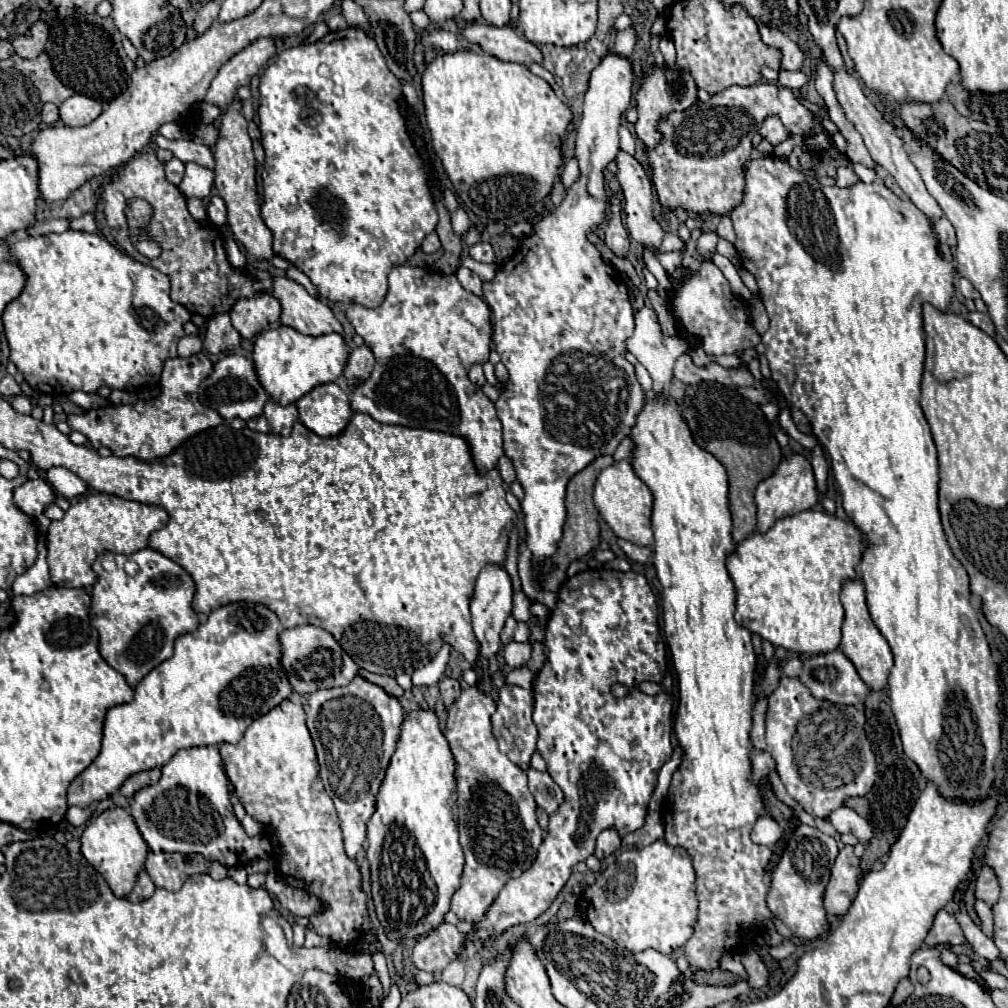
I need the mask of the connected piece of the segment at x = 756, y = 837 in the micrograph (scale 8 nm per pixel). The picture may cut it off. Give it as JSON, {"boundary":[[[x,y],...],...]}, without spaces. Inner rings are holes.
{"boundary":[[[769,815],[761,817],[751,833],[751,839],[759,845],[767,845],[767,847],[775,847],[775,843],[781,839],[783,829],[779,827],[779,823],[775,819],[771,819]]]}

